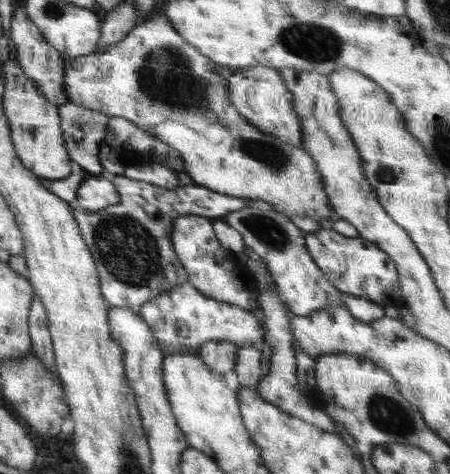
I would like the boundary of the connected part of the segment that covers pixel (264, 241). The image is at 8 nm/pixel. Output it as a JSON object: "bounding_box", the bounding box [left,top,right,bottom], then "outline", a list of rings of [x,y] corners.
{"bounding_box":[222,202,385,323],"outline":[[[266,202],[248,203],[240,211],[226,213],[222,217],[243,237],[243,243],[256,252],[264,261],[267,271],[277,287],[278,296],[287,305],[293,317],[303,317],[330,306],[346,306],[354,318],[363,323],[372,323],[385,316],[384,308],[372,300],[344,293],[324,277],[308,252],[304,232],[290,217],[272,209]]]}

